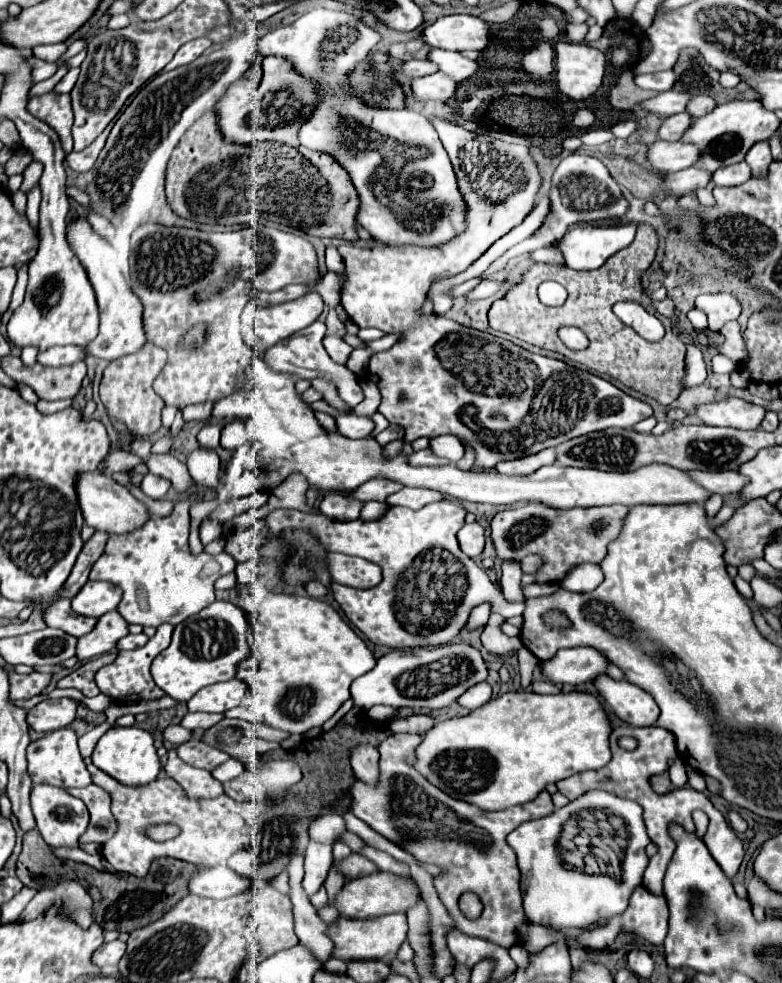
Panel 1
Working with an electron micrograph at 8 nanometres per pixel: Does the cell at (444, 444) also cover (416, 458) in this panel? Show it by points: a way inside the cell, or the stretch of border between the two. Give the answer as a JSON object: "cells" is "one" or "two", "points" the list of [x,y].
{"cells":"two","points":[[429,448],[431,448],[431,451],[434,452],[434,454],[437,457],[444,458],[444,460],[449,460],[451,463]]}

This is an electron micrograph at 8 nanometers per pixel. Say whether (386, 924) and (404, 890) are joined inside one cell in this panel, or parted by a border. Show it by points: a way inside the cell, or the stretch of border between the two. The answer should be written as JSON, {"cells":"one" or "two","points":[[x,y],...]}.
{"cells":"two","points":[[339,918],[361,920],[368,919],[369,917],[388,915],[391,913],[406,913]]}

